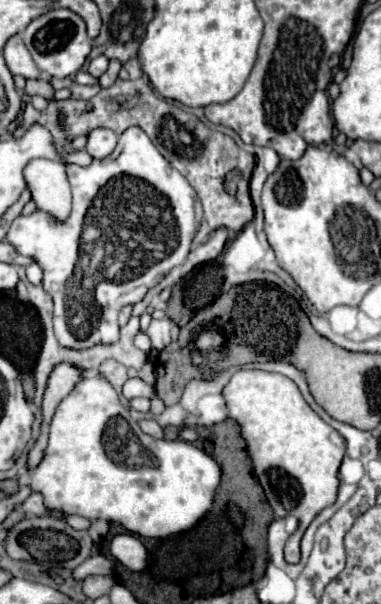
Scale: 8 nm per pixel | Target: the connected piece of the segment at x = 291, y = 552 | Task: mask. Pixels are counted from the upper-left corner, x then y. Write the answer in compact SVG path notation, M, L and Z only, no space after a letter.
M258 362L241 368L228 366L226 370L199 380L206 378L214 378L214 394L204 394L196 402L196 414L190 416L198 422L177 427L207 427L228 418L240 424L254 462L254 472L276 516L292 514L300 522L284 548L286 562L296 564L300 560L300 540L304 530L320 510L336 502L338 470L346 452L346 440L308 406L290 378L280 372L262 370L258 368Z

